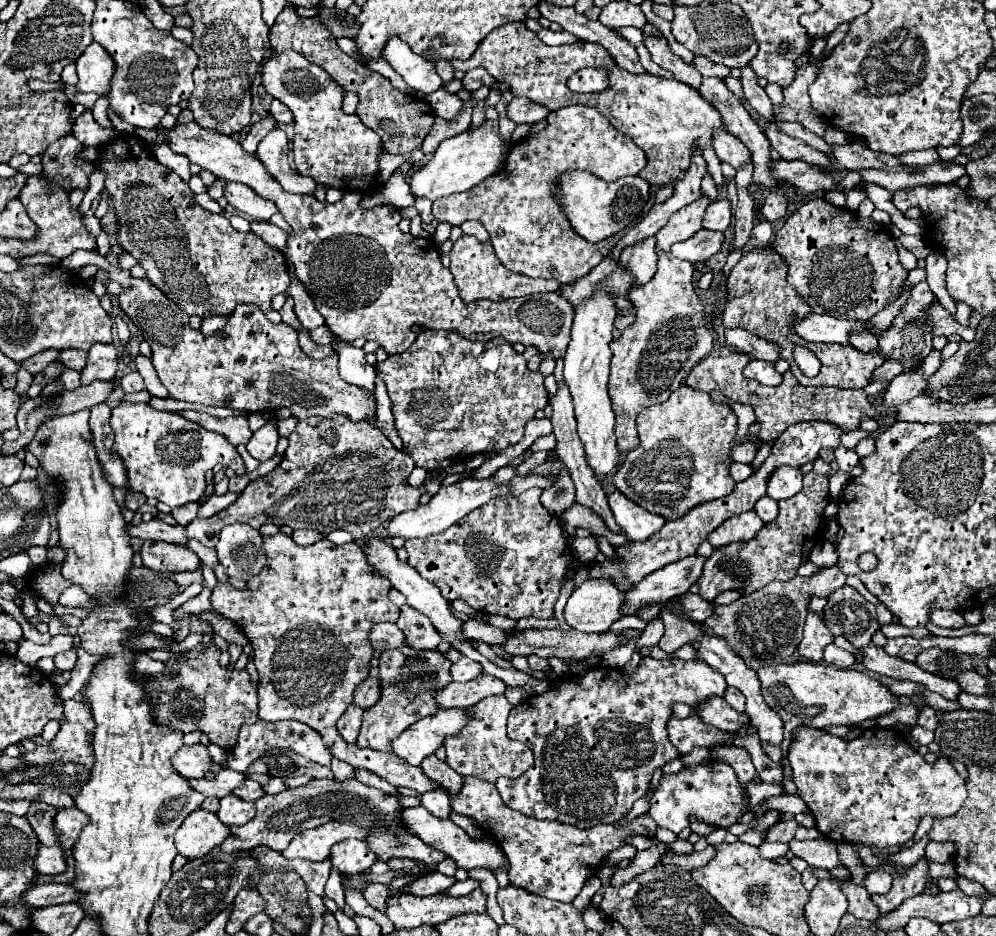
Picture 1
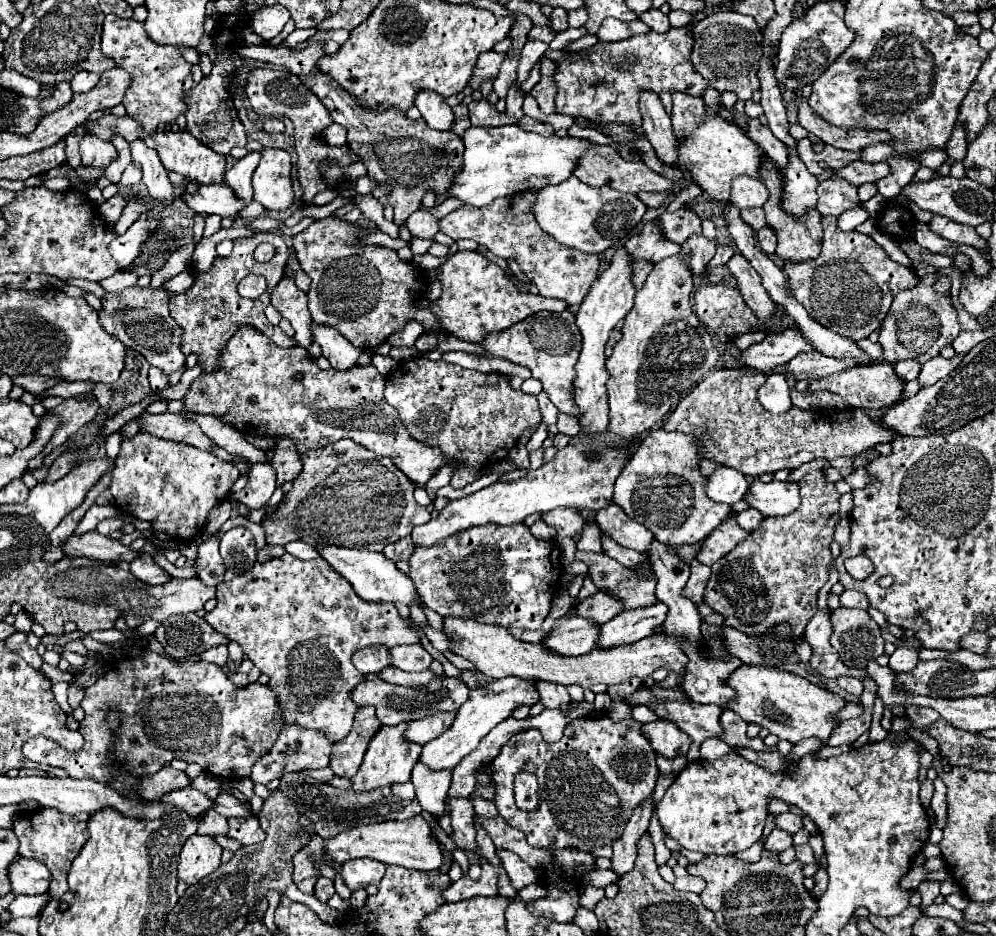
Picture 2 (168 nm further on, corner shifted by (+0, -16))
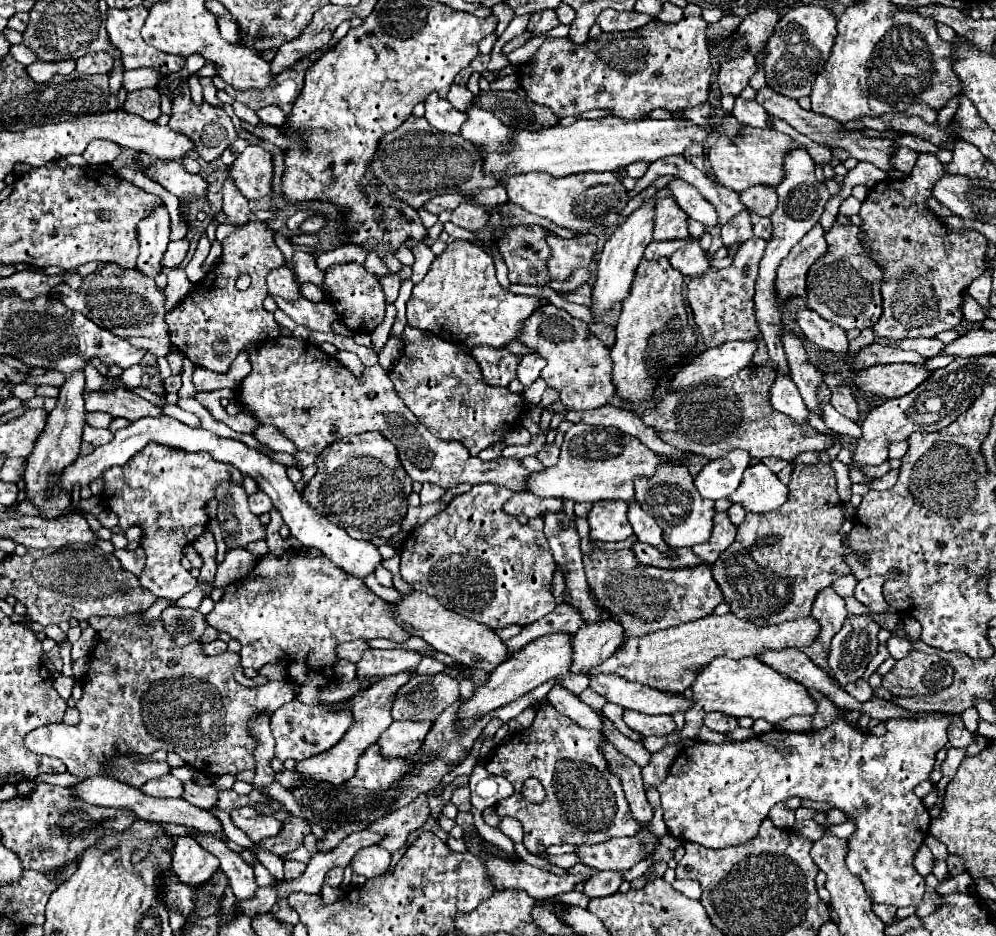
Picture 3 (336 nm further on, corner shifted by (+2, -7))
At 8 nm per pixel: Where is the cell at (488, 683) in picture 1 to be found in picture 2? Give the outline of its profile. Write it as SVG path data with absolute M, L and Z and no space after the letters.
M437 712L437 714L429 714L421 720L409 722L409 728L405 732L405 738L411 742L419 742L421 746L433 738L437 738L439 734L443 734L451 724L453 724L453 716L457 712Z

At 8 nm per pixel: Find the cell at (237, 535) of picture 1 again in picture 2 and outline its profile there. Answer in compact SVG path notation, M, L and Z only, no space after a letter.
M233 528L221 538L221 558L233 574L245 574L257 562L255 538L247 528Z

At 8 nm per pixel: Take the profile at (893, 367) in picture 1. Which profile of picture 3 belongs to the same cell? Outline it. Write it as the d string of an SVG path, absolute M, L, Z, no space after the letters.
M931 337L931 339L903 339L899 341L899 347L901 349L907 349L907 351L919 351L923 357L935 357L943 351L945 343L941 343L937 337Z

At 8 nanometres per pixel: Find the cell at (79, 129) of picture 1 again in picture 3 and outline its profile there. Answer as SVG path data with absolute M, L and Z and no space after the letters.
M91 141L83 153L87 165L111 165L121 153L121 147L111 141Z

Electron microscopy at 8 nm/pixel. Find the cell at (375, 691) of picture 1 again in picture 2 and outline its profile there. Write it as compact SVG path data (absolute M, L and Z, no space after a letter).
M441 678L441 680L433 680L427 686L423 686L421 690L413 690L413 688L403 688L397 684L389 684L383 680L371 680L371 682L361 682L353 692L351 698L355 704L359 706L373 706L377 710L377 718L381 724L399 724L403 720L417 720L423 716L429 716L433 712L441 712L441 710L457 710L469 696L469 688L461 678Z

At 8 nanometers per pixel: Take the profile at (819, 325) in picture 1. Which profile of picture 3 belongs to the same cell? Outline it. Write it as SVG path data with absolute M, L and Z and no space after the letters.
M731 341L719 347L705 349L697 353L683 369L679 369L671 383L669 391L683 389L691 383L699 383L707 377L729 377L739 373L751 363L753 353L757 351L755 341Z

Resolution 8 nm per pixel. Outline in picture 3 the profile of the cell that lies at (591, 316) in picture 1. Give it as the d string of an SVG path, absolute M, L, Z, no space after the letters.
M655 197L653 199L645 199L641 203L639 209L635 209L609 237L609 241L605 243L605 249L601 253L599 259L599 273L597 273L597 283L593 287L593 315L595 319L599 319L601 315L605 315L615 303L621 303L631 289L631 281L635 277L635 267L639 265L645 247L653 241L653 211L655 211Z

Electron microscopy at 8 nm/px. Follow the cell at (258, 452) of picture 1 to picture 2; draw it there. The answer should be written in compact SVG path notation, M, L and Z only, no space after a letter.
M255 462L249 468L249 482L241 492L230 493L227 498L241 500L249 510L261 508L267 504L271 494L277 488L275 468L271 462Z

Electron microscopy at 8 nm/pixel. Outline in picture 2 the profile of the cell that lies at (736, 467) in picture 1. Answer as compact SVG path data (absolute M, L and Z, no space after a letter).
M721 468L715 474L709 476L709 486L707 486L707 496L725 502L725 504L735 504L743 500L749 484L741 472L735 468Z

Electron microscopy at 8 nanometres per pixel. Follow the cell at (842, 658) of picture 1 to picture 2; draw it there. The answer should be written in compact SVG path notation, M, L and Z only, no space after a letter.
M839 676L837 678L837 686L843 688L845 692L851 692L851 694L861 694L863 692L863 684L859 678L853 678L853 676Z

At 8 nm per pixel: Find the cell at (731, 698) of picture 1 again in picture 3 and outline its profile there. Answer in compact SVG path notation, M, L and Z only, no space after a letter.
M707 713L703 723L717 733L727 733L727 731L733 731L737 727L737 719L723 715L723 713Z

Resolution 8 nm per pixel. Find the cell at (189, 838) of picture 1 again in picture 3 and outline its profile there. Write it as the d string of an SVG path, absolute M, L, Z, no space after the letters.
M179 837L175 841L171 867L181 883L195 887L211 879L211 875L219 869L219 859L215 859L209 851L203 851L193 837Z

